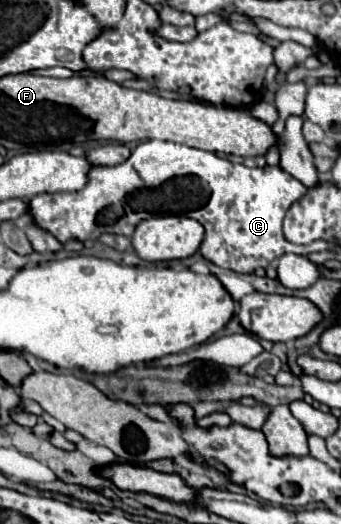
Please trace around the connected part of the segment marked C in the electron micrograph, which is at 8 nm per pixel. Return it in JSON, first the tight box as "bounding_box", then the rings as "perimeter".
{"bounding_box":[27,141,325,273],"perimeter":[[[145,141],[139,143],[131,157],[115,167],[93,167],[89,173],[89,183],[75,193],[43,193],[35,195],[27,201],[27,213],[33,217],[33,223],[45,231],[49,231],[61,243],[71,239],[77,241],[99,241],[103,233],[115,233],[131,237],[135,227],[147,219],[157,215],[185,215],[197,219],[205,227],[205,239],[201,243],[201,255],[225,269],[237,273],[253,273],[257,267],[269,267],[269,263],[283,253],[309,255],[313,251],[325,251],[325,241],[313,241],[311,245],[295,245],[283,237],[281,223],[291,207],[307,187],[299,183],[295,177],[287,175],[281,167],[245,167],[239,163],[231,163],[225,157],[215,153],[207,153],[201,149],[193,149],[179,143],[169,141]]]}

